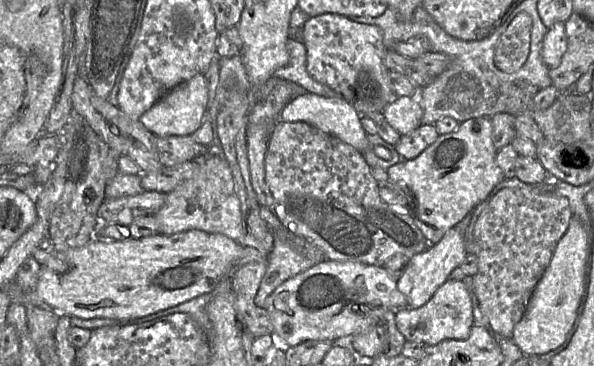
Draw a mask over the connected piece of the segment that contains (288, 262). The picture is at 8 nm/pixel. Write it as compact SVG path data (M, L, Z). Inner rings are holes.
M278 239L274 240L267 263L266 272L254 298L258 307L264 307L270 294L284 281L315 265L286 241Z

